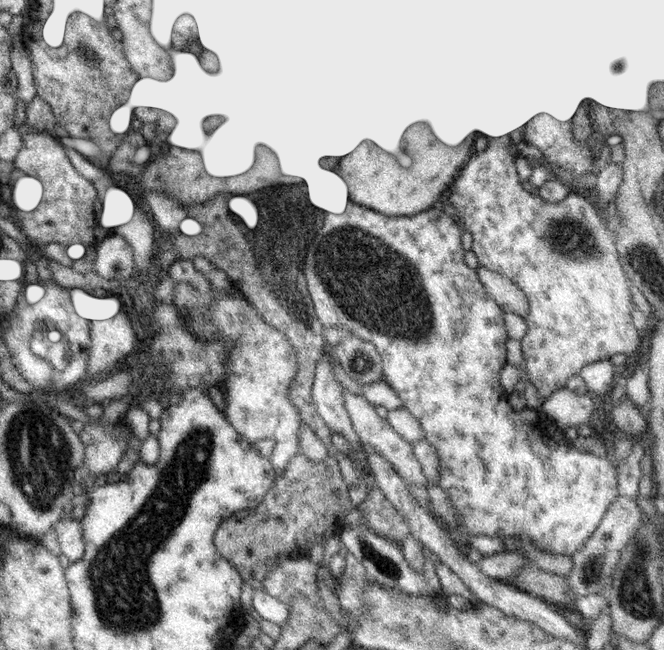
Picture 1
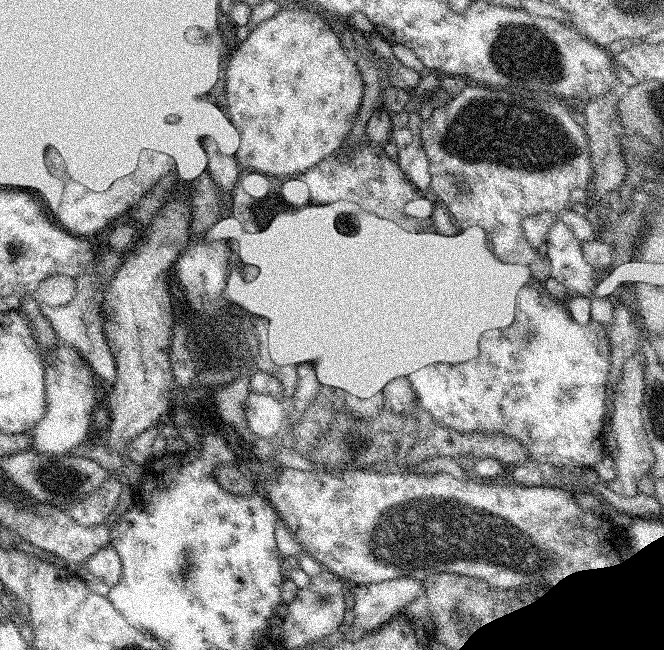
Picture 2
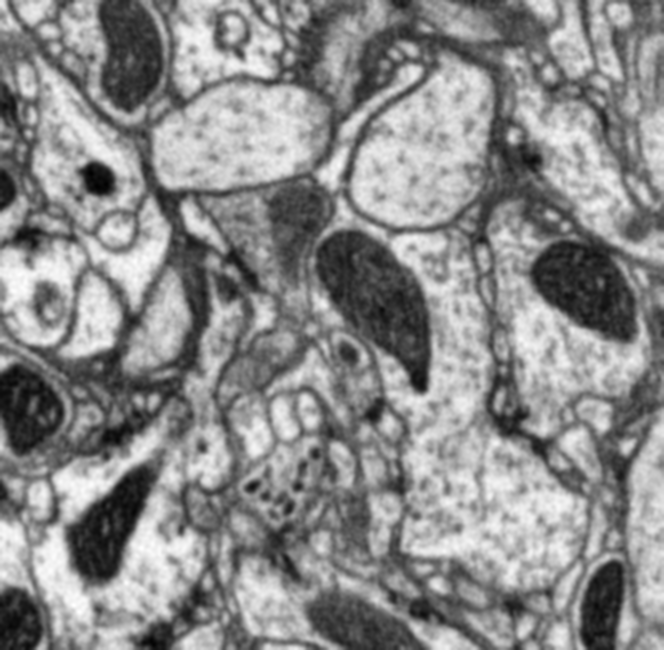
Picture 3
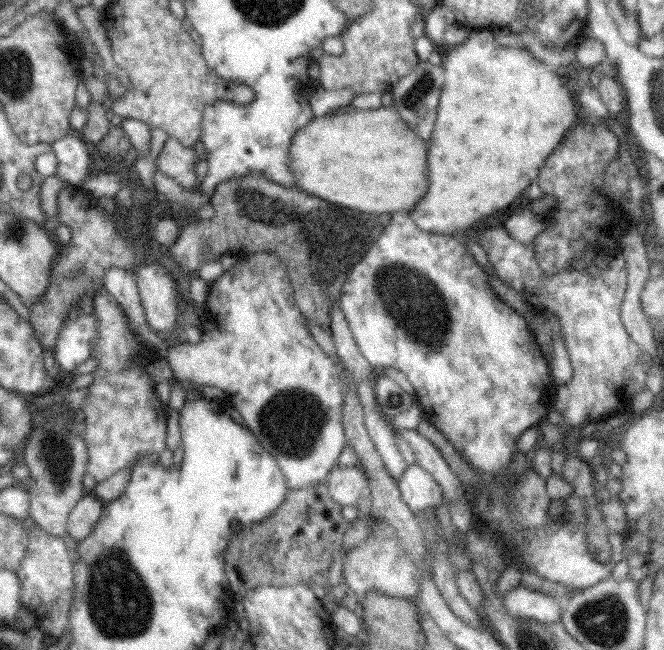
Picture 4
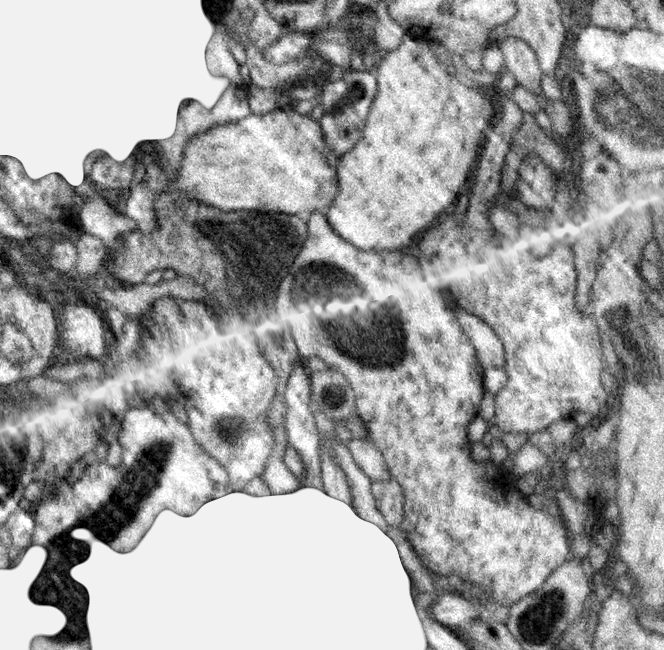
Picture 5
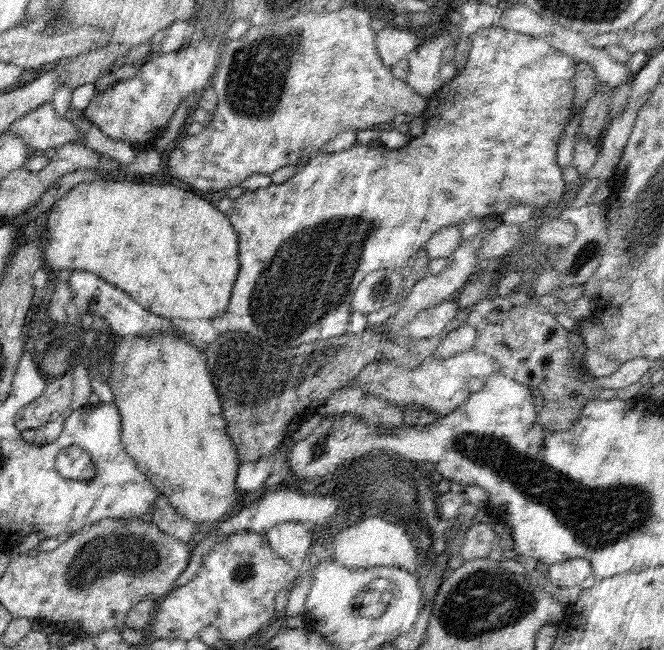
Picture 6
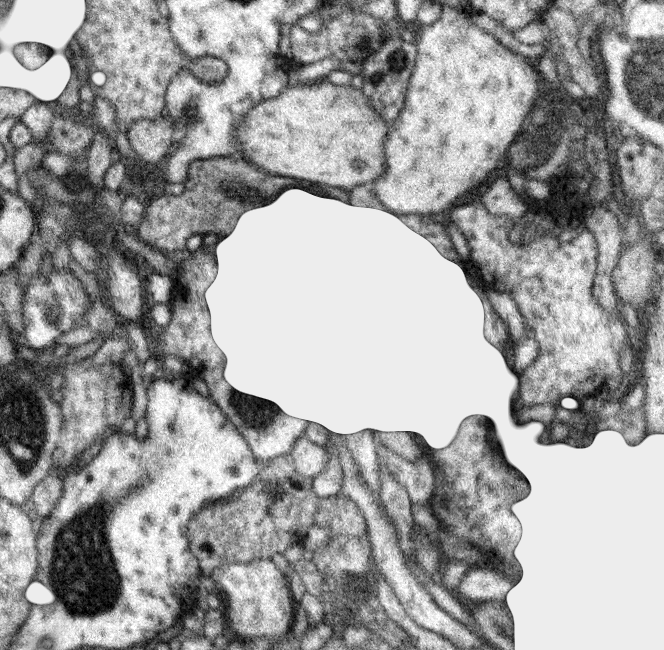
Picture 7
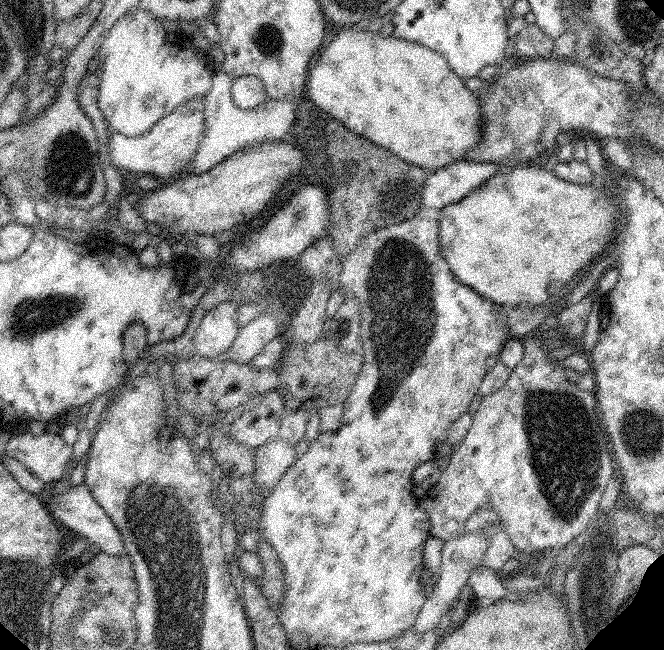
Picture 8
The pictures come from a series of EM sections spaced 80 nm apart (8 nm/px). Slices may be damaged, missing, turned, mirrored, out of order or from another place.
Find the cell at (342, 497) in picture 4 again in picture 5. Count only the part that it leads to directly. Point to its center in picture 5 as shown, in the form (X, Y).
(282, 481)

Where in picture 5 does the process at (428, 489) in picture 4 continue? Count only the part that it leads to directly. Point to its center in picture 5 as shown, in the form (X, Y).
(390, 496)

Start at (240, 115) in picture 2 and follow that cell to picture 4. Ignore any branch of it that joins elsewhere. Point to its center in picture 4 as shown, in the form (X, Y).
(502, 113)

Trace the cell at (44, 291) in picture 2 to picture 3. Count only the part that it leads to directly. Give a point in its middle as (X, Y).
(118, 232)

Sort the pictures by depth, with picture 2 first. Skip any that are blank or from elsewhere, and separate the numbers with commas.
2, 8, 3, 6, 1, 5, 7, 4

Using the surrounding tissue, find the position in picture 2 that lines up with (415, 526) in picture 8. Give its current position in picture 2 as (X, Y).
(523, 298)

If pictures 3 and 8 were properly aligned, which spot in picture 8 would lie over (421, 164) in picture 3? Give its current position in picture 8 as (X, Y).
(522, 243)

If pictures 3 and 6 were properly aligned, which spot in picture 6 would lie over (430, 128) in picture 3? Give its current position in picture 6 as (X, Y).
(137, 252)

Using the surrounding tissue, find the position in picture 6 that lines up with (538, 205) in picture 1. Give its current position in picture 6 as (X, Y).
(222, 113)

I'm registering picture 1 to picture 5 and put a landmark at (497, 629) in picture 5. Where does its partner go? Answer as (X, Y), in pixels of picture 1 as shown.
(556, 577)

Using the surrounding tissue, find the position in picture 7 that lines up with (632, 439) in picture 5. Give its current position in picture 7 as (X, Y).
(656, 419)

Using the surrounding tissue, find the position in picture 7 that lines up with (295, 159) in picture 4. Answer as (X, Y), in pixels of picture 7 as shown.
(264, 136)

